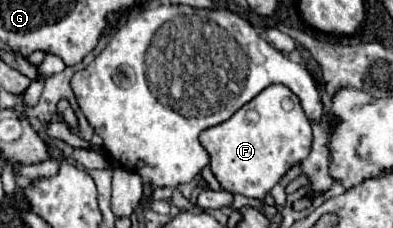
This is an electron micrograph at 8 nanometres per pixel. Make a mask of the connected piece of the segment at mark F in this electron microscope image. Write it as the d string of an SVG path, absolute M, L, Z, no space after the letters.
M269 85L231 119L205 129L199 135L199 141L207 149L211 169L225 191L241 193L277 207L269 191L293 165L307 159L313 133L299 97L285 85Z

